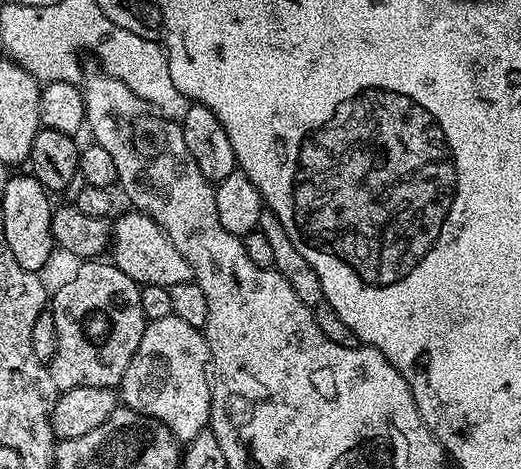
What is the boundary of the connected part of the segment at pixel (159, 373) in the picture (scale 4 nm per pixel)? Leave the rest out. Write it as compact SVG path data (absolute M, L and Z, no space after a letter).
M175 315L147 322L142 343L138 343L138 351L134 351L134 359L130 359L130 367L126 367L126 375L122 375L120 380L118 397L127 408L164 424L175 435L177 442L187 443L205 432L212 411L212 386L208 340L203 332L190 327L190 323Z

